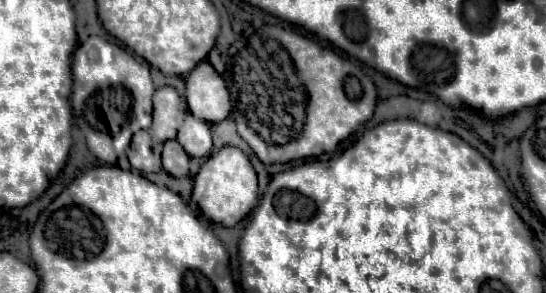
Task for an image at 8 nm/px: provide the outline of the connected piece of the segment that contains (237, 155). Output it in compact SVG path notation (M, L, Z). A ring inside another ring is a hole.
M234 146L220 148L214 152L202 166L194 178L192 200L200 206L200 210L216 224L236 226L258 202L258 180L256 170L252 168L246 154L242 154Z

